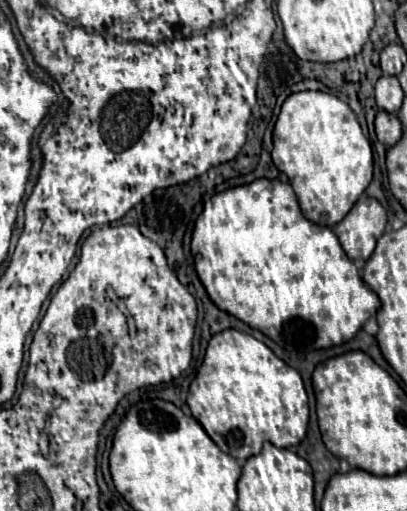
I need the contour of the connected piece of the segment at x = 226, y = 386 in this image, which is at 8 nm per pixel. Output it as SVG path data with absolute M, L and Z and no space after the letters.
M224 330L212 336L206 348L200 374L196 374L196 378L190 384L186 402L192 416L200 422L206 434L212 436L218 448L234 456L240 464L244 464L246 458L258 454L262 450L264 440L280 448L290 448L298 446L306 438L308 396L300 374L294 368L290 368L284 360L274 356L274 352L264 342L240 330Z

